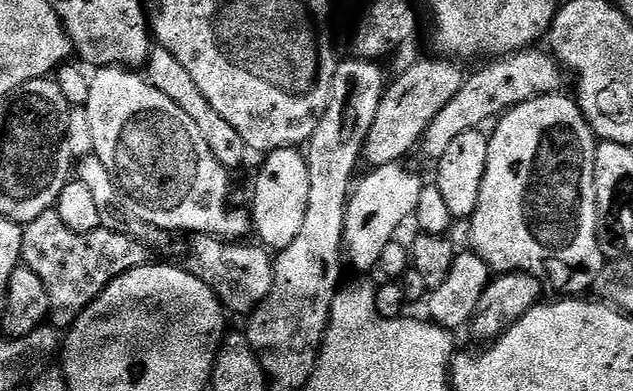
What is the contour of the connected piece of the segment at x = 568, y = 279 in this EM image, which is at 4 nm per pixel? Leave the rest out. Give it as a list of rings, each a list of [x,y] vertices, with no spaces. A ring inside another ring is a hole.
[[[551,94],[549,96],[537,96],[508,112],[503,112],[500,119],[493,125],[494,133],[488,136],[488,166],[484,170],[484,182],[480,190],[480,202],[476,206],[474,215],[468,221],[470,236],[474,239],[473,251],[477,252],[495,273],[523,272],[532,278],[536,278],[547,289],[550,288],[562,298],[578,298],[589,293],[594,287],[594,279],[600,274],[604,263],[602,247],[598,241],[598,195],[596,194],[596,178],[594,167],[596,166],[596,150],[598,144],[590,123],[584,118],[584,114],[578,108],[577,99],[566,97],[566,94]]]

